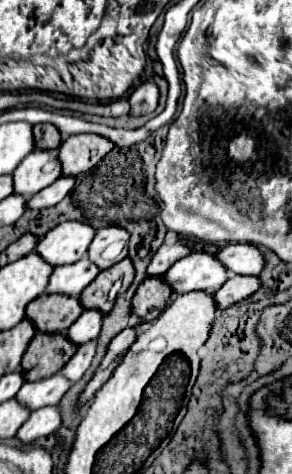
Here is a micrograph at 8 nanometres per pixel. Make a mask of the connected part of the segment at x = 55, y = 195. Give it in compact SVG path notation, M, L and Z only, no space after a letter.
M62 176L62 178L58 178L58 182L50 184L46 190L34 194L32 200L28 202L28 206L30 208L50 208L50 206L56 206L74 188L74 180L76 180L76 176Z

